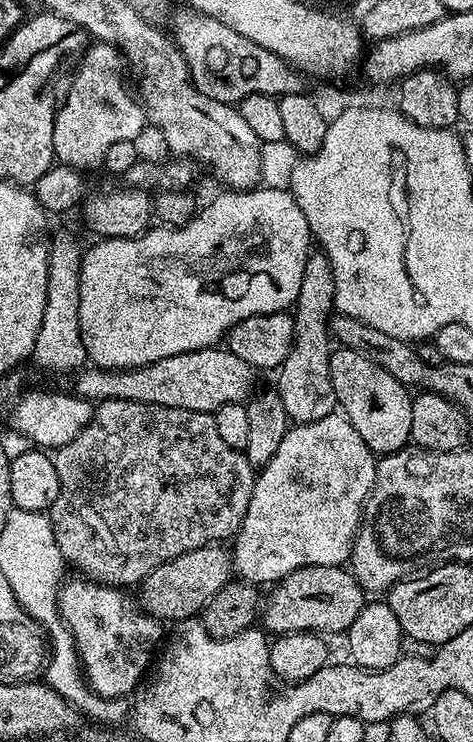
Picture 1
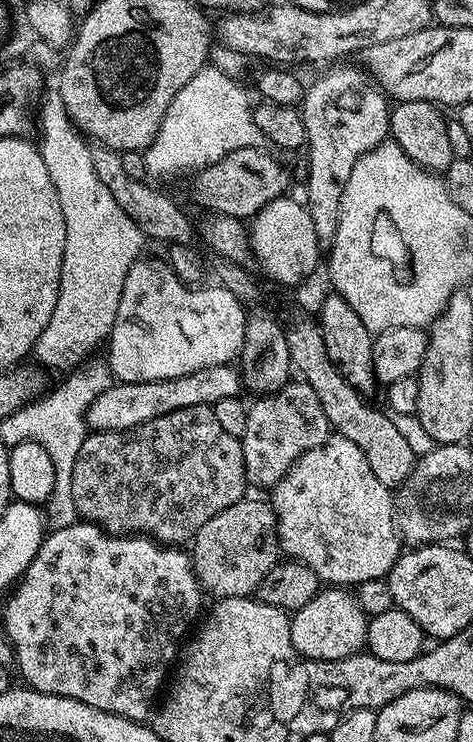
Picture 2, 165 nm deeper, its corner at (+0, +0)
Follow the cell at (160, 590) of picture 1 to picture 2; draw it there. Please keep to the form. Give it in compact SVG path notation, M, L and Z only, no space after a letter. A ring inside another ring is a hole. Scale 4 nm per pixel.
M245 498L234 502L234 506L226 506L226 510L222 510L222 514L214 514L214 518L210 518L210 522L206 522L206 526L202 526L196 532L194 543L190 548L190 555L192 567L201 589L209 597L252 596L259 589L262 578L266 578L266 574L270 574L273 566L281 563L282 560L280 536L276 532L276 511L273 510L267 499L251 500L251 498Z

